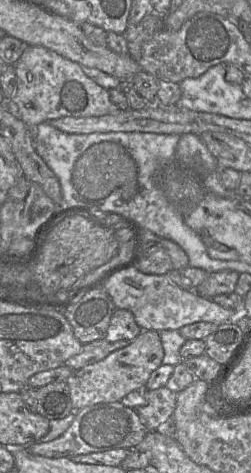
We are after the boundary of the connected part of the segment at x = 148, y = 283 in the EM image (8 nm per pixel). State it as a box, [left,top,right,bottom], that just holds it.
[103,267,235,331]

